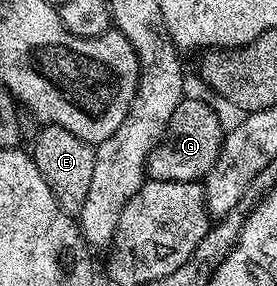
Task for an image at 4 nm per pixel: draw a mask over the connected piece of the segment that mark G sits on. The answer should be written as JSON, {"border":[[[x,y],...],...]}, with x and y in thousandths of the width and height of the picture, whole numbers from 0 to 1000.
{"border":[[[668,339],[625,381],[625,409],[610,409],[610,437],[588,476],[549,514],[523,612],[531,626],[567,633],[668,633],[700,640],[747,622],[791,545],[805,503],[812,441],[791,420],[791,402],[747,360],[718,346]]]}

